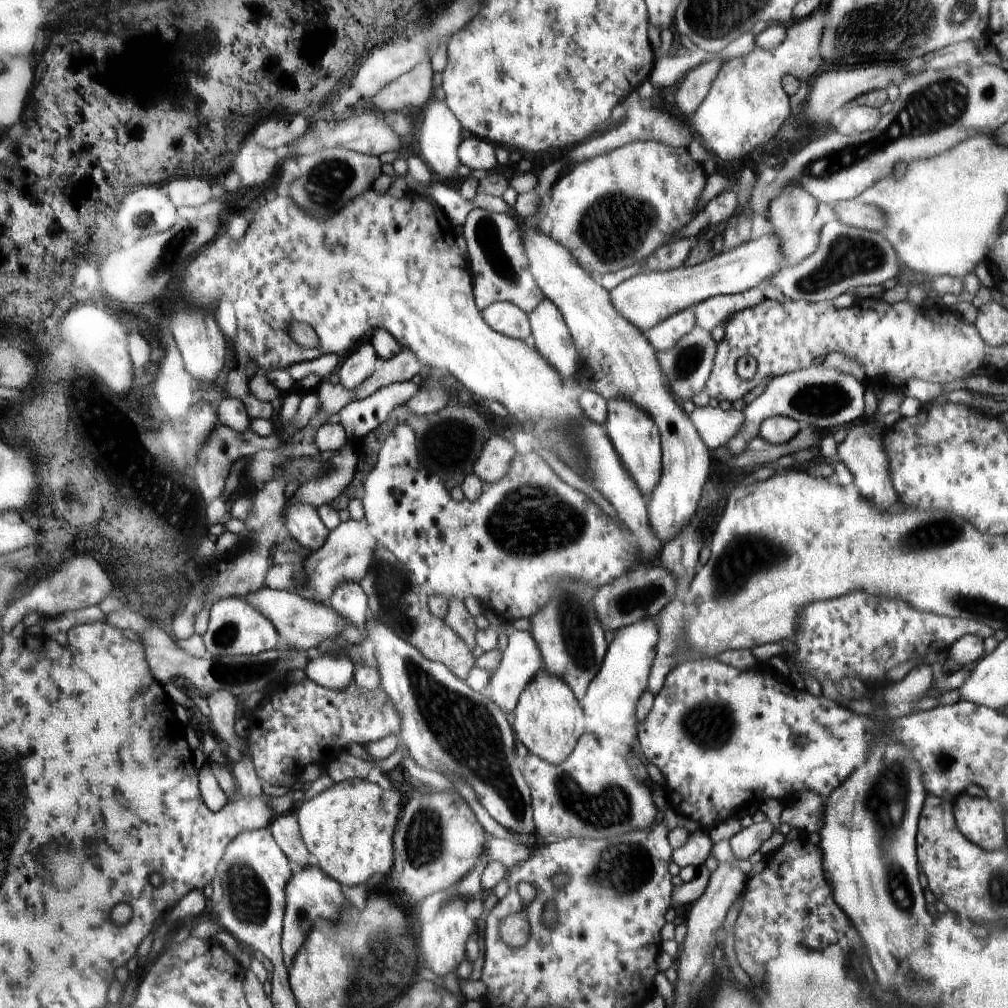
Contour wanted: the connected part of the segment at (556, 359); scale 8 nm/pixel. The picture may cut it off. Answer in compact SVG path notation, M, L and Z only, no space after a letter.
M546 299L529 315L529 324L541 356L561 379L572 378L582 358L561 310Z

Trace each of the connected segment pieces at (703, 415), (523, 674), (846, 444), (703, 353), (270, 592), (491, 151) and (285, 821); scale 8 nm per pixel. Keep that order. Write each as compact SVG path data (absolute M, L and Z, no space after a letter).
M696 407L690 414L693 426L697 428L698 435L711 450L720 449L728 443L740 429L743 415L735 409L722 410L722 408Z
M501 624L498 630L508 637L508 646L501 655L501 662L496 671L493 672L491 682L488 688L488 697L493 699L506 714L512 714L516 709L518 700L525 690L525 687L534 681L534 678L540 674L543 669L543 661L537 643L530 632L522 632L512 628L512 624Z
M864 421L850 425L846 431L847 436L844 438L844 442L837 446L839 461L848 466L848 470L854 476L856 486L862 490L862 494L866 494L866 498L874 498L874 502L878 502L878 506L890 508L898 498L896 498L896 492L892 488L884 440L880 438L880 433L873 432L870 425Z
M694 326L692 332L680 338L673 348L665 352L656 352L662 374L665 375L673 394L682 402L693 400L694 396L697 396L706 387L708 378L711 376L716 352L717 344L714 342L711 332L700 326Z
M264 586L244 597L252 607L261 612L265 618L272 620L280 636L280 647L284 649L310 650L320 647L328 640L339 640L340 633L348 623L338 615L328 603L320 603L306 598L302 594L278 591Z
M466 135L458 148L460 163L472 169L475 174L488 174L497 166L495 146L474 135Z
M295 812L276 815L268 827L273 832L278 847L286 854L286 859L304 869L311 862L309 850L302 841Z

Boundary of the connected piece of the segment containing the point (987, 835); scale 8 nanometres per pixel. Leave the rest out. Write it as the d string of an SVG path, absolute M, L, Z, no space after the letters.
M960 794L954 798L954 816L958 821L958 828L970 842L984 850L1006 848L1004 816L997 804L987 797Z

